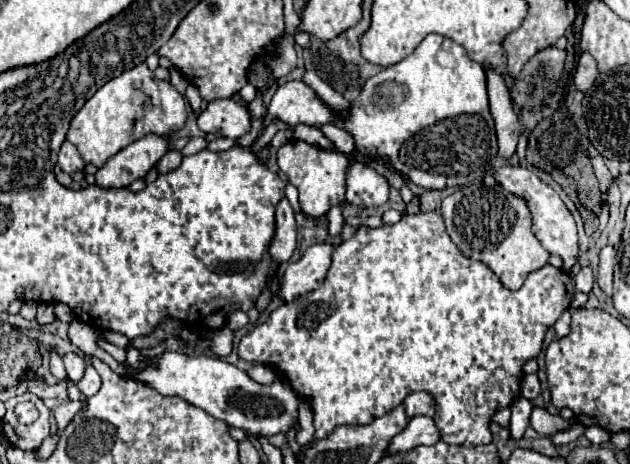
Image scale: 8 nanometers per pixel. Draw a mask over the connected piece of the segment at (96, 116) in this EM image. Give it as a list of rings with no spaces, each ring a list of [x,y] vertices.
[[[142,62],[132,70],[106,82],[72,118],[66,140],[72,142],[86,162],[102,168],[110,156],[128,144],[144,138],[146,134],[170,136],[184,128],[188,120],[186,100],[166,80],[156,80],[148,66]]]

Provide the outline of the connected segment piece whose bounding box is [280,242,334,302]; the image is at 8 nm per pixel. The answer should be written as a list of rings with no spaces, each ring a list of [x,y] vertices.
[[[328,242],[308,246],[304,256],[298,262],[288,266],[280,296],[286,302],[292,302],[296,296],[316,290],[324,282],[324,276],[330,268],[332,252],[334,252],[334,246]]]

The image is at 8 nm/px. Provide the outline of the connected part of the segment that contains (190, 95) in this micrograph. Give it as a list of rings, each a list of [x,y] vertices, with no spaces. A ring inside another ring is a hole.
[[[190,84],[190,86],[186,88],[184,96],[186,96],[186,100],[190,102],[190,106],[192,106],[192,110],[194,110],[195,117],[198,117],[200,114],[200,102],[202,102],[202,98],[200,98],[200,94],[198,94],[198,88]]]

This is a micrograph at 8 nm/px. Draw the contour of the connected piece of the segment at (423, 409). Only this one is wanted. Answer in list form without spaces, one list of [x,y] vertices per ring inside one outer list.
[[[412,392],[410,396],[406,396],[406,400],[402,402],[404,412],[408,418],[414,416],[432,416],[434,414],[434,398],[428,392]]]

